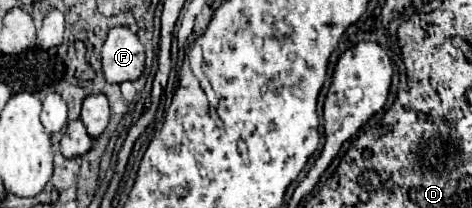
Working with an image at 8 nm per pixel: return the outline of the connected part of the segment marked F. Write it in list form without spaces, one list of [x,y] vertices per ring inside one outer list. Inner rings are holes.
[[[114,27],[102,45],[106,83],[136,81],[144,69],[144,45],[128,27]]]

